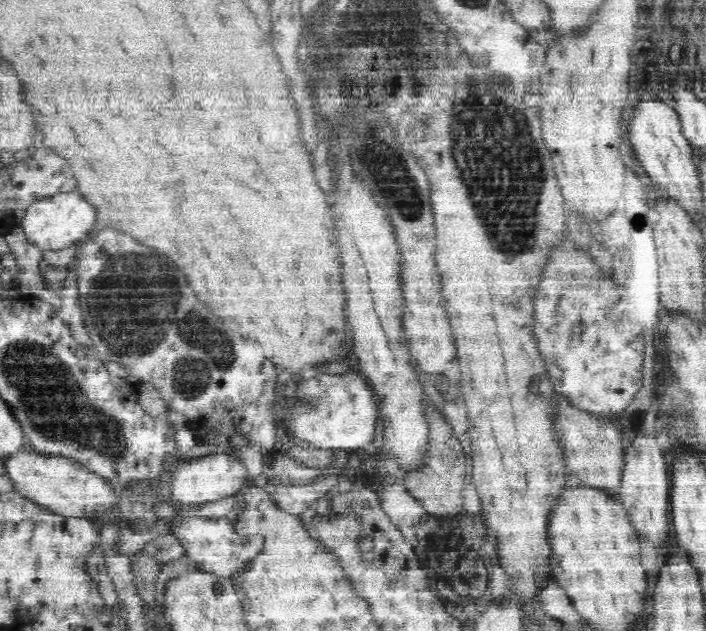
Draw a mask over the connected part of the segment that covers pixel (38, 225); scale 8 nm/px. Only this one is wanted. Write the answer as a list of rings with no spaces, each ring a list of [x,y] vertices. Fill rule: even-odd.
[[[77,190],[53,194],[30,205],[20,226],[28,239],[38,243],[42,250],[64,249],[84,240],[98,226],[97,207]]]

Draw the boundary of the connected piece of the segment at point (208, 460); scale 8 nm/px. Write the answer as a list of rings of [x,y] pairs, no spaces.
[[[217,453],[206,456],[194,457],[180,463],[174,470],[170,490],[172,500],[182,504],[201,505],[214,501],[228,501],[230,497],[242,494],[246,487],[244,484],[250,479],[251,474],[237,454]]]

